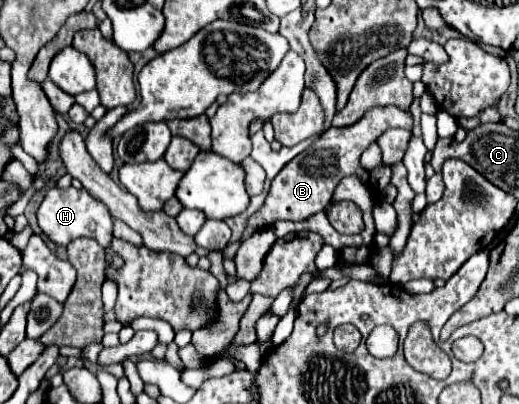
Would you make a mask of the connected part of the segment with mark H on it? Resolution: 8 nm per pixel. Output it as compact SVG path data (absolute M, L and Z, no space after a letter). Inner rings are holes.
M74 186L62 190L62 188L50 188L36 212L38 216L38 224L42 228L42 232L56 244L70 244L72 240L76 238L82 238L82 236L88 236L88 238L94 238L100 246L108 246L110 240L112 240L112 216L110 212L106 210L106 206L102 206L102 202L98 202L88 190L80 188L76 190Z

